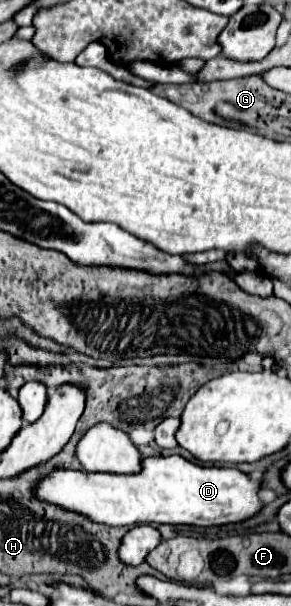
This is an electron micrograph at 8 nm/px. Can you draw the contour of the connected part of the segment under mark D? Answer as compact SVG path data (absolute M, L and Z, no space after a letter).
M159 456L143 460L143 470L139 474L119 476L119 474L99 474L99 472L79 472L79 470L53 470L47 478L43 478L37 488L35 496L39 500L57 504L61 508L73 510L83 514L99 524L109 526L135 526L135 524L185 524L185 526L225 526L237 524L257 516L263 508L263 500L259 498L261 480L249 478L249 474L231 468L231 466L199 466L181 456Z

